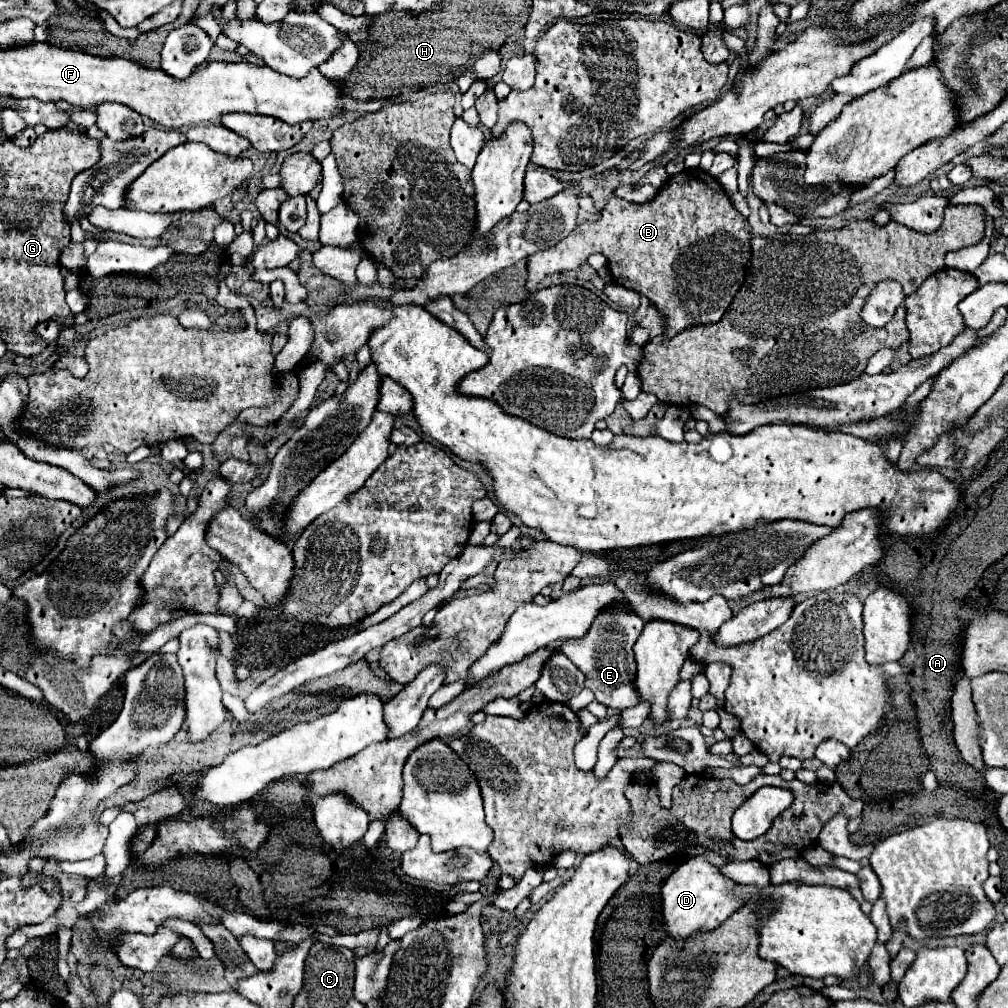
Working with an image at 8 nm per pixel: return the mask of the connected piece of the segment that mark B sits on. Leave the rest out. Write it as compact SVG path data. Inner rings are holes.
M686 169L670 177L648 203L632 203L620 197L612 197L604 207L598 221L584 221L566 239L548 251L538 251L528 257L528 291L536 291L536 285L554 273L578 269L592 253L608 257L610 271L618 285L646 295L666 315L666 335L676 335L686 327L716 323L726 313L736 291L744 281L744 267L750 259L750 227L722 185L704 173L702 169Z

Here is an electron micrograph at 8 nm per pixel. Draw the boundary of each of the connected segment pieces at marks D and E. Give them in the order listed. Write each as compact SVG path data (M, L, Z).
M698 855L682 863L662 887L662 911L666 931L674 937L694 937L700 931L710 931L722 925L734 911L742 907L742 897L734 893L740 887L736 881L722 875L718 865L712 865L706 857Z
M600 611L596 623L588 629L588 635L580 639L564 639L562 653L586 675L586 687L596 695L596 701L614 709L630 709L640 703L636 697L636 687L632 687L632 679L636 679L636 659L634 659L634 643L642 633L642 619L636 611Z

